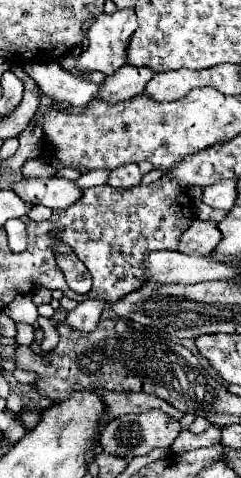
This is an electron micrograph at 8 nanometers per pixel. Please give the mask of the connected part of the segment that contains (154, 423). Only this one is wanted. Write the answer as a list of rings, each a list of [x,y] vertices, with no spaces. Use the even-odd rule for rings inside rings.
[[[150,409],[140,415],[124,415],[118,419],[112,419],[100,435],[102,451],[118,457],[134,457],[134,455],[148,455],[152,449],[158,447],[170,447],[174,439],[180,435],[180,423],[170,419],[166,413],[158,409]]]

